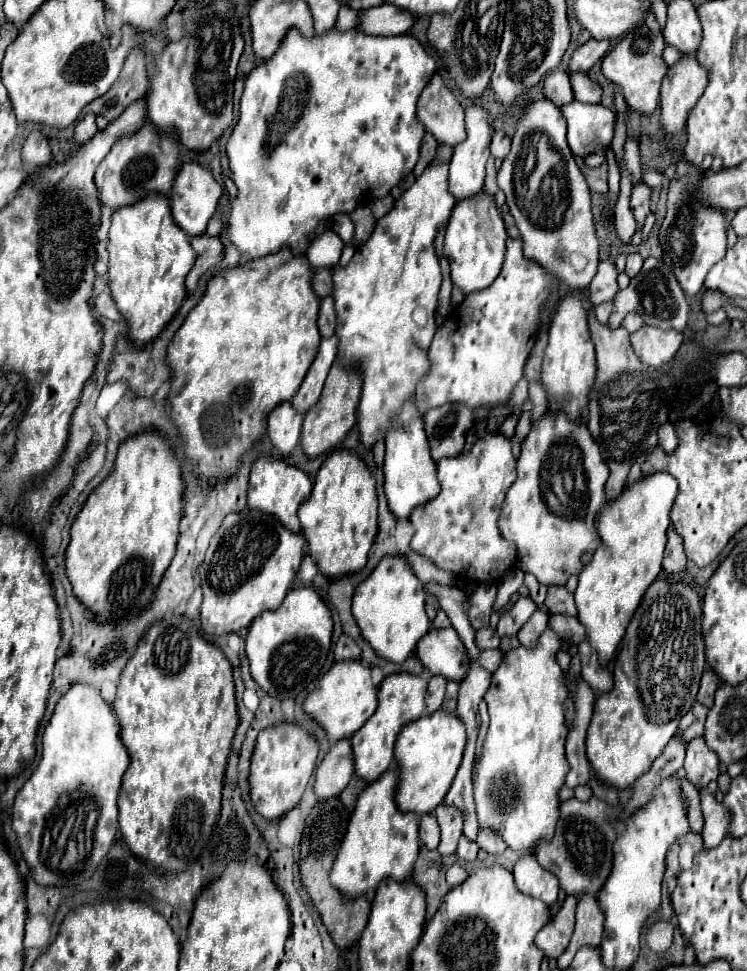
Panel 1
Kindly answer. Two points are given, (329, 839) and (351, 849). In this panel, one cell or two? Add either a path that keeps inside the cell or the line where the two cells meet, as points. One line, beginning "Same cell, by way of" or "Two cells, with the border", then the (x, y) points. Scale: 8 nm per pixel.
Two cells, with the border (351, 817), (346, 835), (342, 840), (342, 845), (332, 864), (329, 881), (338, 892), (343, 894), (347, 901), (365, 897)

